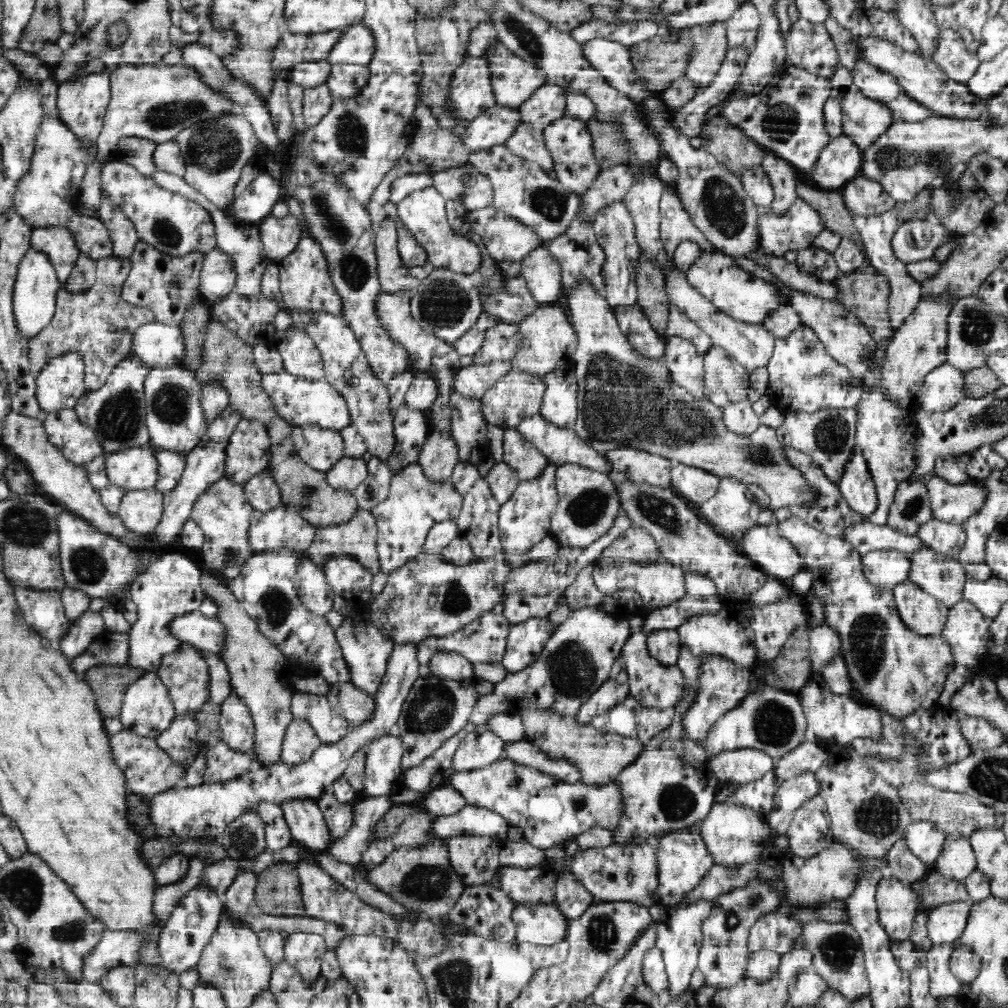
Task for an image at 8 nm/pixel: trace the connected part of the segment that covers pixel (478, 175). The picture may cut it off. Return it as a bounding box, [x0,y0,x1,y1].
[434,162,493,212]

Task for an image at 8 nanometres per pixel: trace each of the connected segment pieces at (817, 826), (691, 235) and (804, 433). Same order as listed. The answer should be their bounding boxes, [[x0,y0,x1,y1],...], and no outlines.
[[786,795,834,857],[659,182,724,276],[775,400,860,487]]

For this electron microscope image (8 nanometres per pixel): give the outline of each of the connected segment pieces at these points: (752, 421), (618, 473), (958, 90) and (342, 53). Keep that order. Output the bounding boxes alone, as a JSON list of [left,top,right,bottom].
[[721,401,761,439],[601,447,674,486],[862,39,990,120],[325,24,373,66]]

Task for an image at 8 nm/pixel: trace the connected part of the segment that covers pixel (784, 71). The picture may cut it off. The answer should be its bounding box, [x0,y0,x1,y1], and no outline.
[713,56,836,172]

